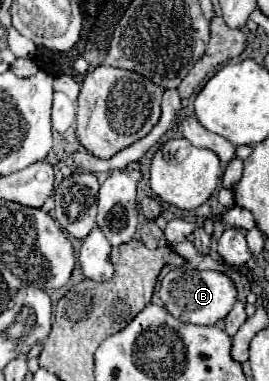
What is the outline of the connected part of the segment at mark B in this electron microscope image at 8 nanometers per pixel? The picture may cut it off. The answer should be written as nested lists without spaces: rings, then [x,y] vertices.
[[[175,268],[171,270],[163,280],[161,280],[161,288],[159,288],[159,296],[167,308],[167,312],[181,320],[181,322],[189,322],[189,324],[203,324],[203,326],[211,326],[221,322],[233,308],[235,304],[235,284],[227,274],[221,272],[213,272],[213,270],[181,270]]]

